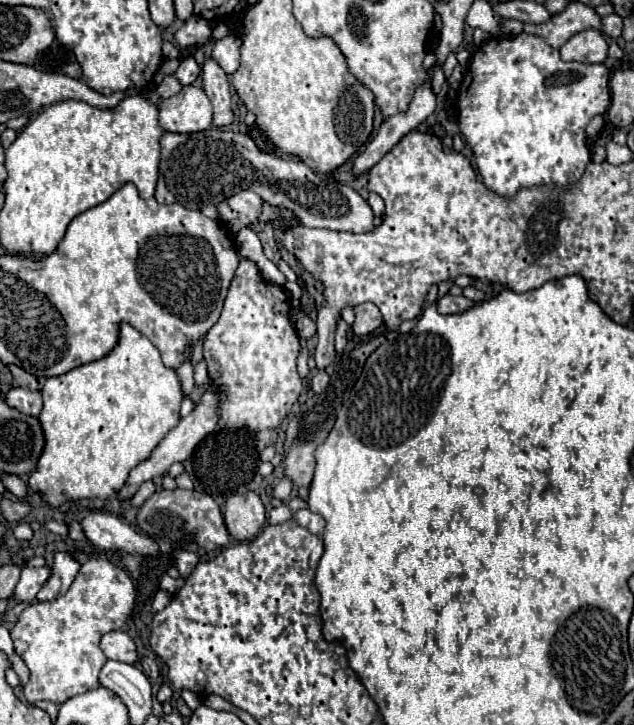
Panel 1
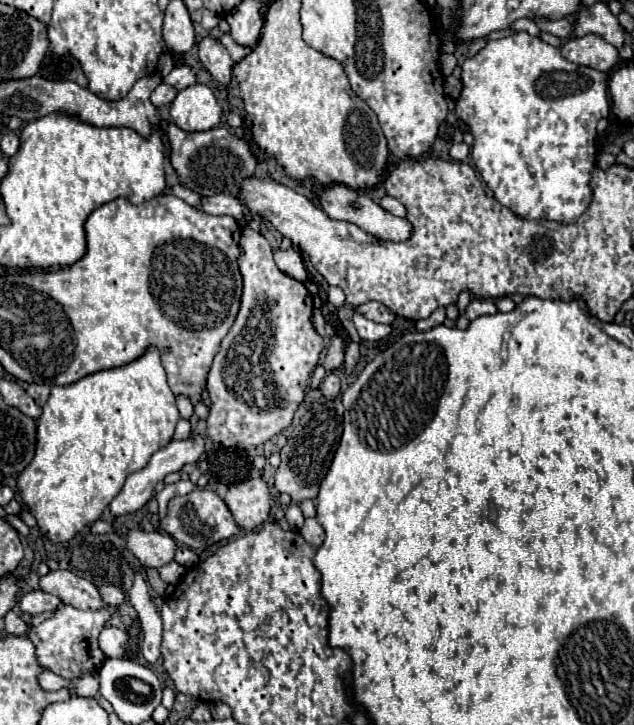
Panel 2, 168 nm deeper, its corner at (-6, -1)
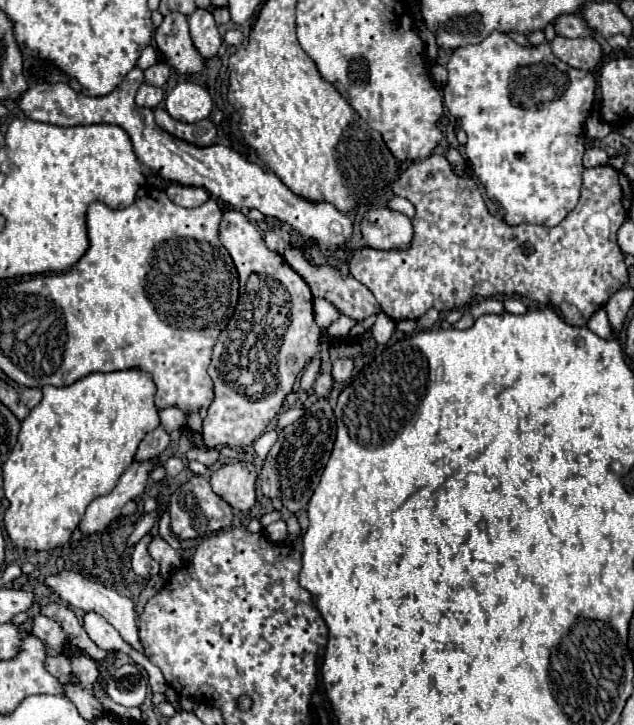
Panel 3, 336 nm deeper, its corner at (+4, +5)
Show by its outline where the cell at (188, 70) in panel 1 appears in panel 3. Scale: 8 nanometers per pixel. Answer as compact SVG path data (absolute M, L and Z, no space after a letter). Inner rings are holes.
M158 62L158 64L144 70L144 82L152 84L152 86L164 86L168 76L170 76L170 68L162 62Z

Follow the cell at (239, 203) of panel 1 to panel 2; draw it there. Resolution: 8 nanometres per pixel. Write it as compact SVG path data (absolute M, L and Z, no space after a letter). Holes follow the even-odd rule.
M218 194L210 198L202 198L202 210L212 216L232 216L242 228L248 226L246 220L246 204L242 198L234 194Z

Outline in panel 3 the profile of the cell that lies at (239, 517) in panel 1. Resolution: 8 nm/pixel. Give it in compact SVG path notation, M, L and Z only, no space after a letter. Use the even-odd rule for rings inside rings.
M230 462L212 472L210 484L232 508L248 512L256 502L256 468L252 462Z

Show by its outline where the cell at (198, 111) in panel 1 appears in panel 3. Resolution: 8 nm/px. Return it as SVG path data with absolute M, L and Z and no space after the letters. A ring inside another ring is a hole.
M182 82L166 96L166 110L180 122L198 122L212 110L210 94L196 82Z

